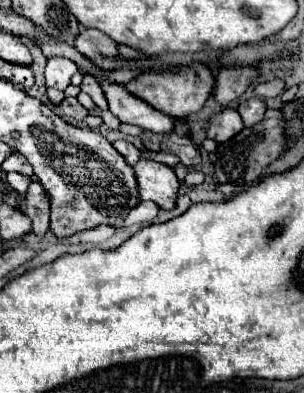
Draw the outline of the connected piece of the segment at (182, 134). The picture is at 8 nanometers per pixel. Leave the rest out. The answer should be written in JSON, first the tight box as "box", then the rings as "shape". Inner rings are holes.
{"box":[142,119,200,167],"shape":[[[180,119],[174,127],[172,133],[168,135],[156,135],[156,133],[144,133],[142,143],[146,149],[152,151],[164,151],[164,153],[174,153],[182,165],[186,167],[196,167],[200,163],[200,153],[196,145],[188,137],[188,125]]]}

